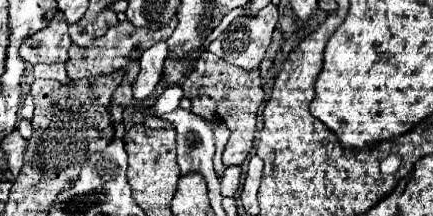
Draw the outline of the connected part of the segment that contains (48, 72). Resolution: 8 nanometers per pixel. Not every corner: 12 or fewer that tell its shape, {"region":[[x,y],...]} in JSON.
{"region":[[63,63],[35,65],[33,75],[69,83]]}

